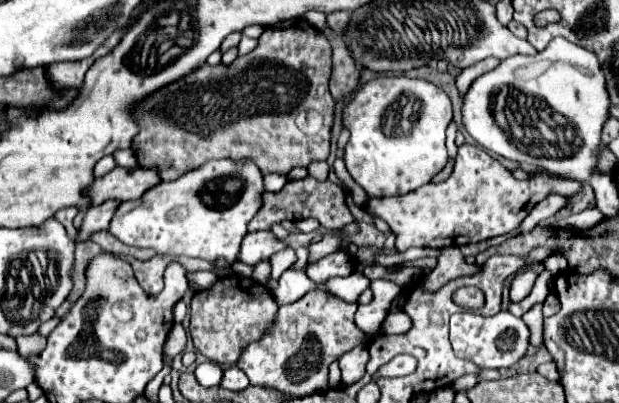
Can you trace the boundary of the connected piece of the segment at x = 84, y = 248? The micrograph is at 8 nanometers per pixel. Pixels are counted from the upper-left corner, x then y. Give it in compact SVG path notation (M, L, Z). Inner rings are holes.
M84 241L76 245L76 255L74 255L74 269L72 269L72 281L74 281L74 289L70 291L70 301L74 303L82 291L84 291L84 271L86 265L92 257L96 257L98 253L102 253L102 249L94 243L94 241Z

